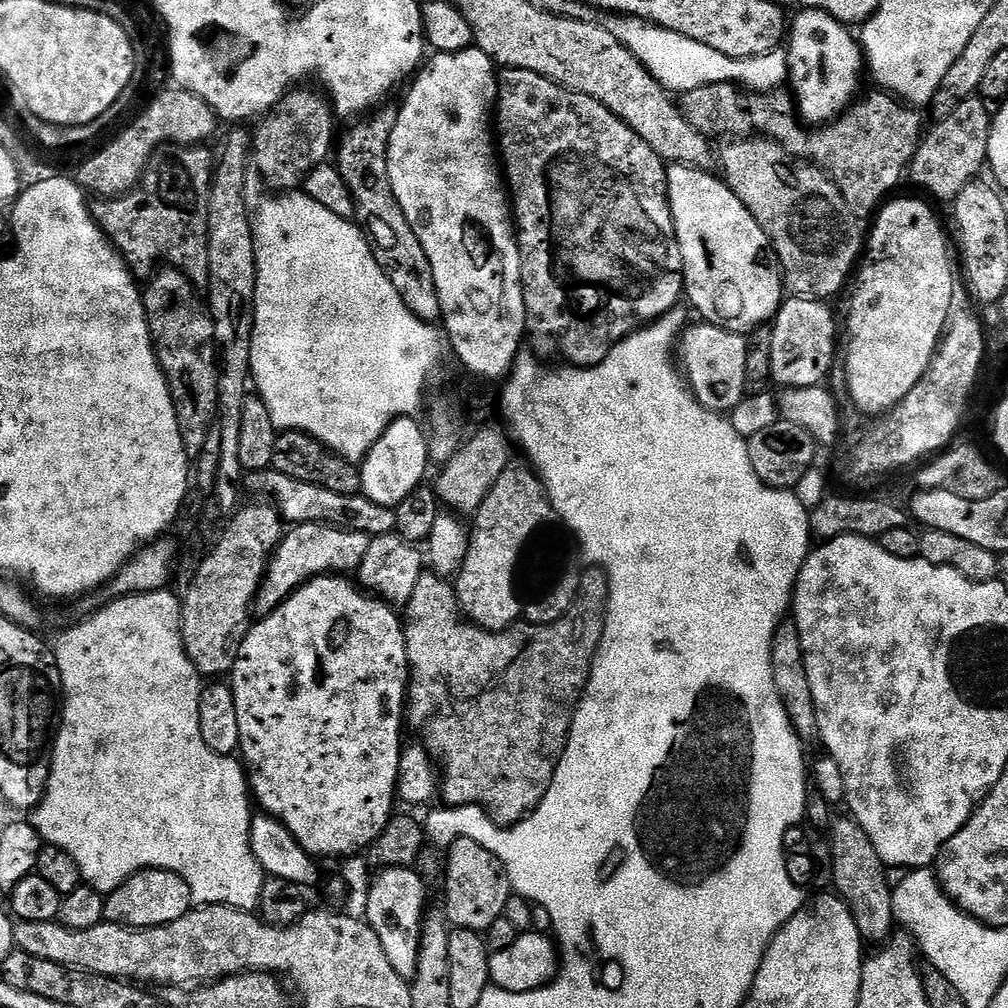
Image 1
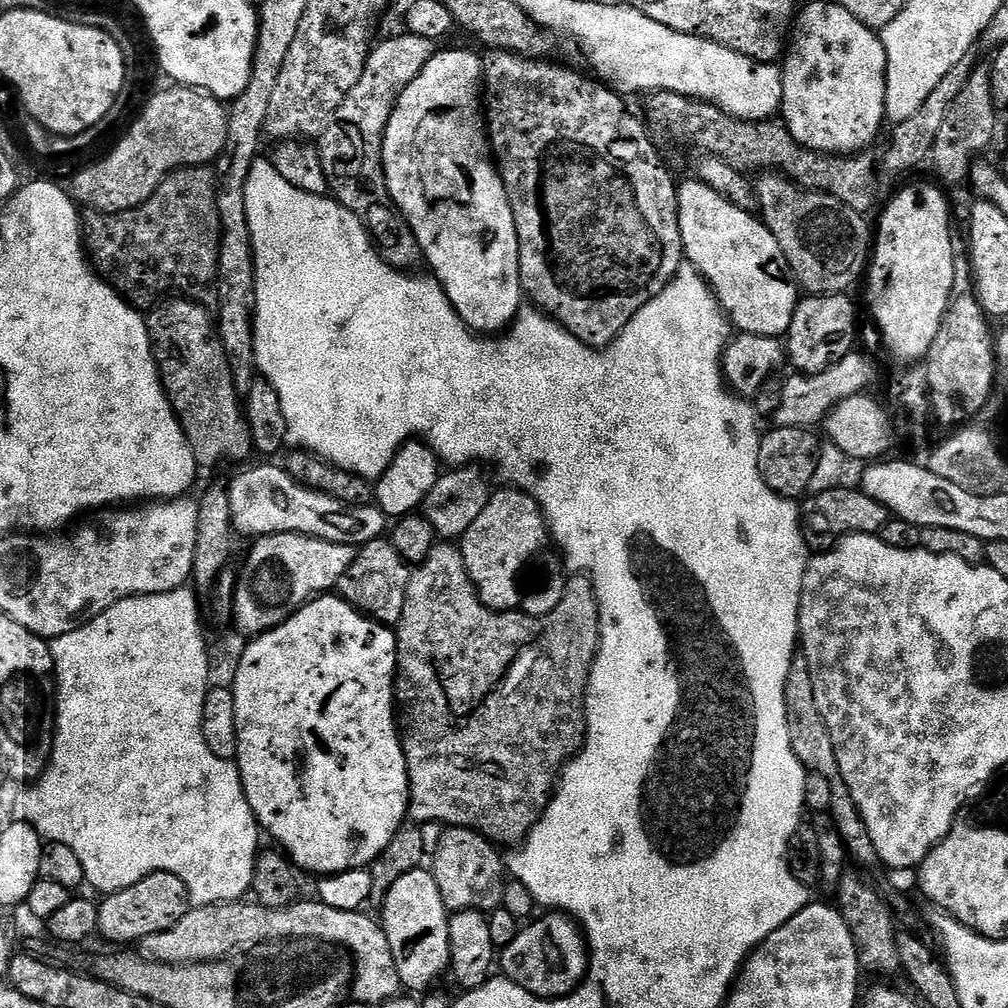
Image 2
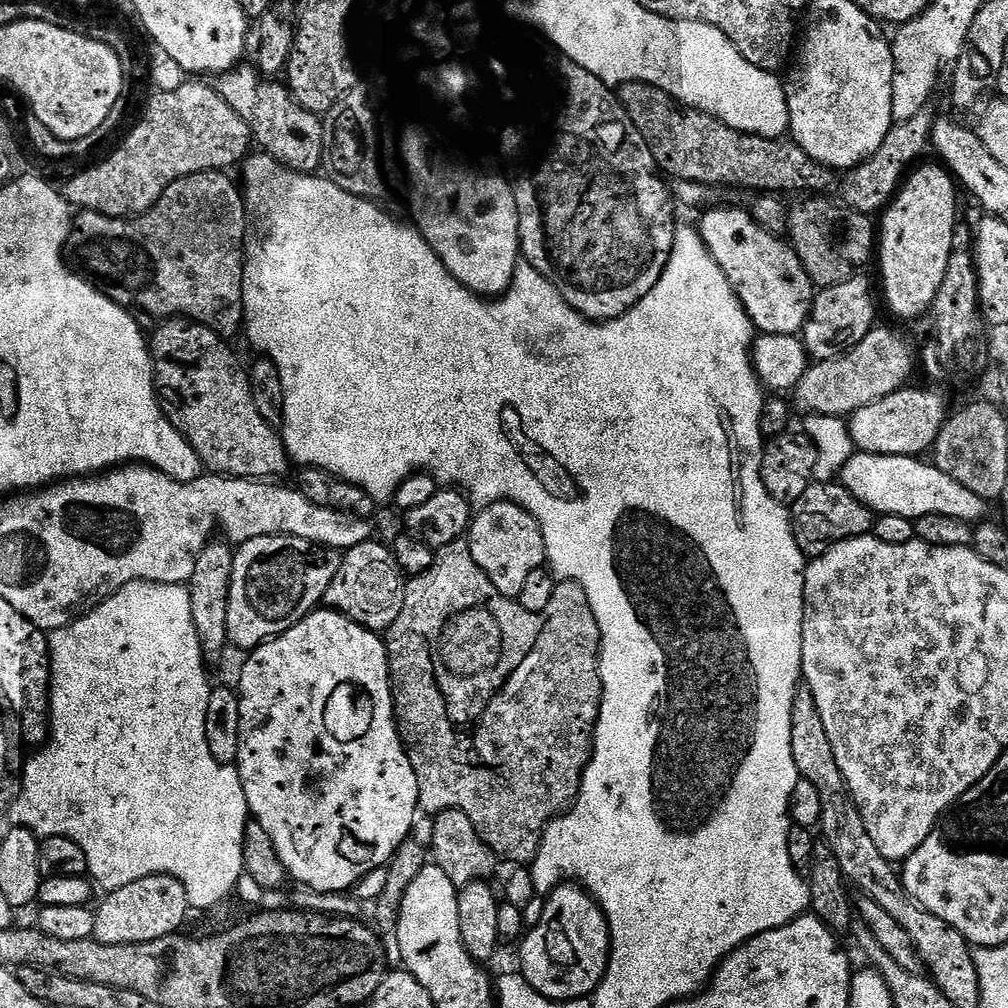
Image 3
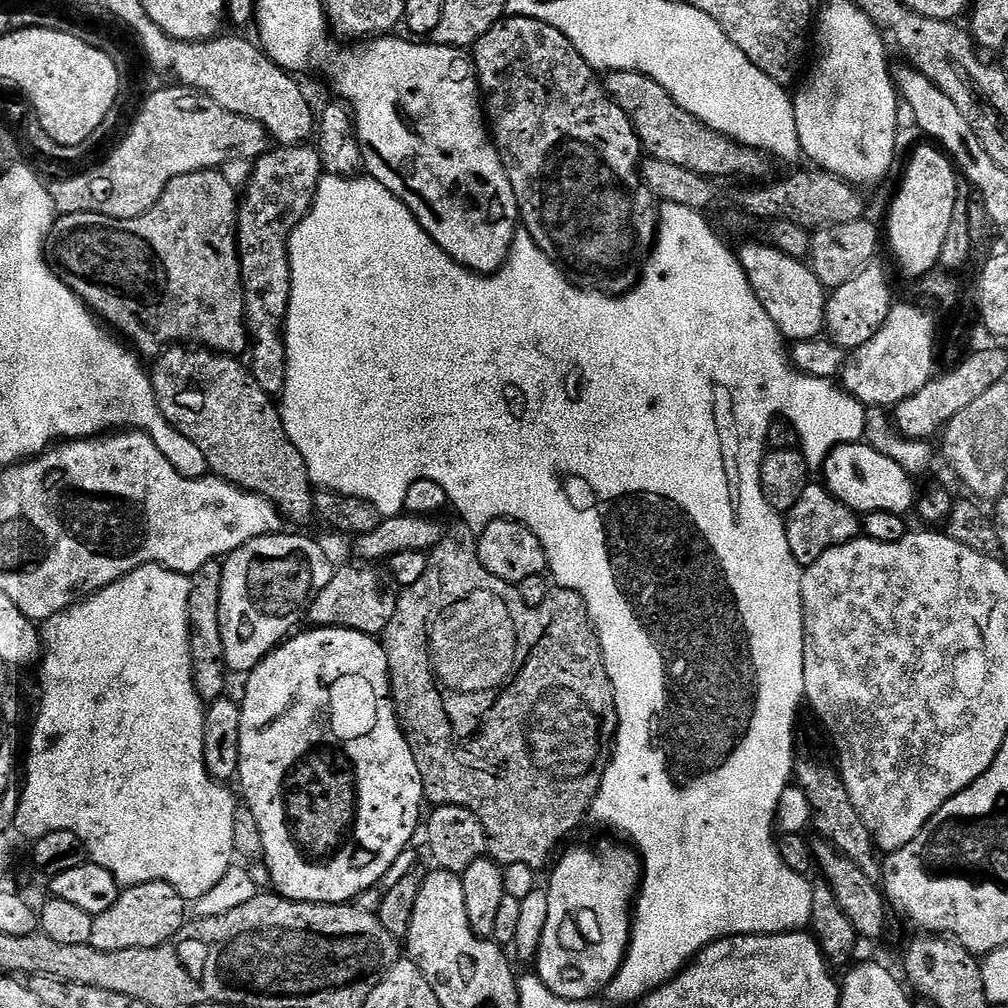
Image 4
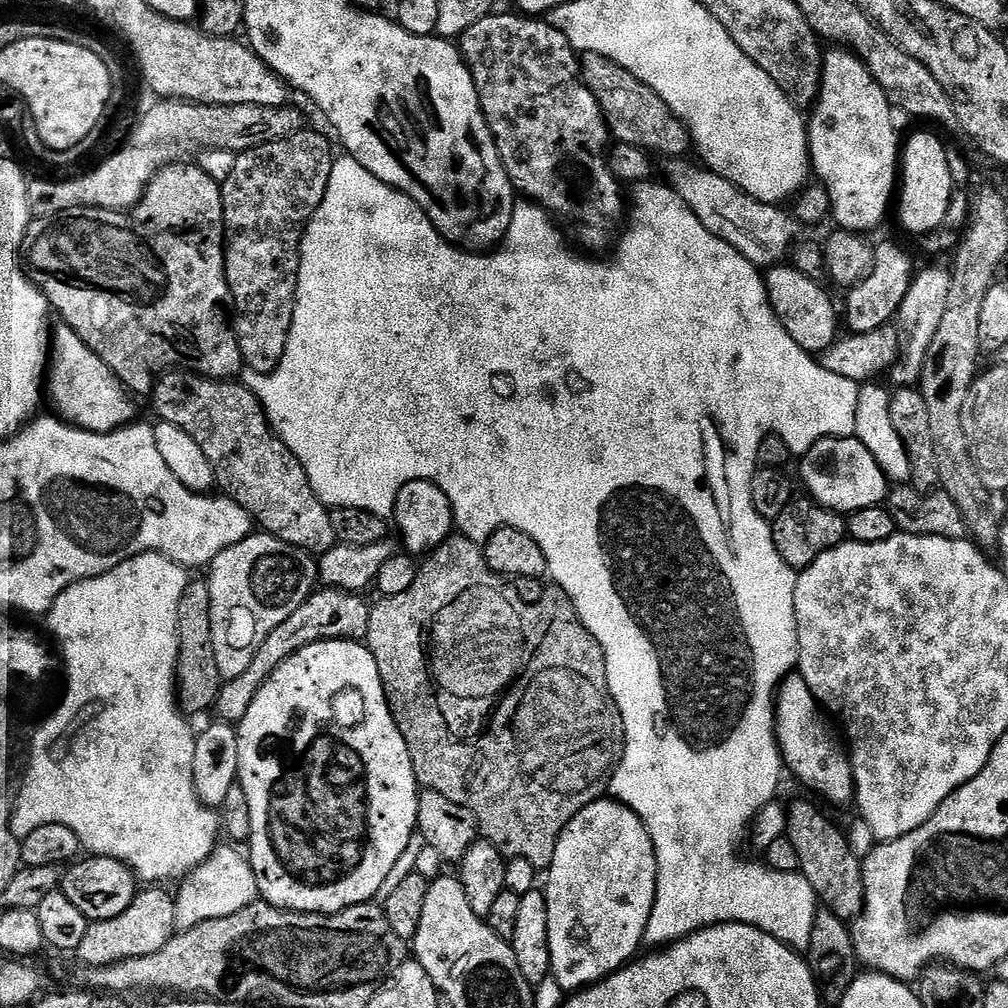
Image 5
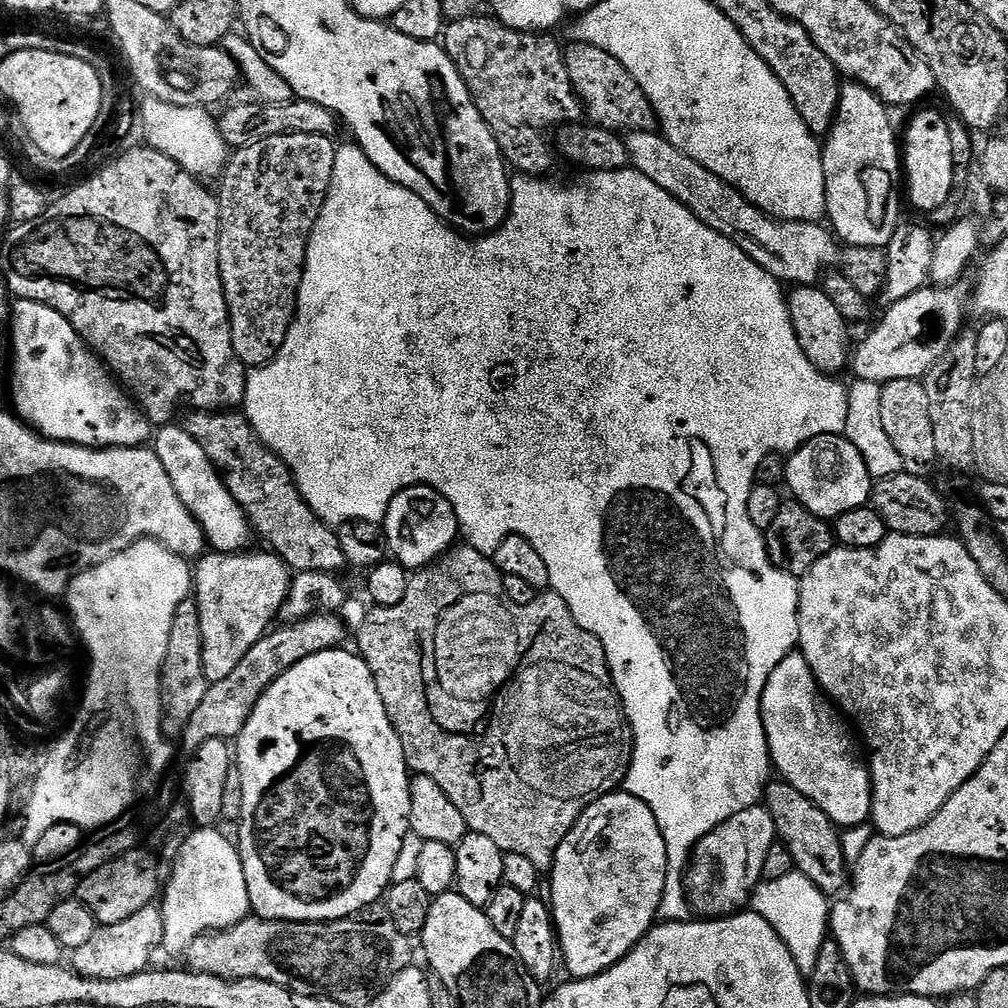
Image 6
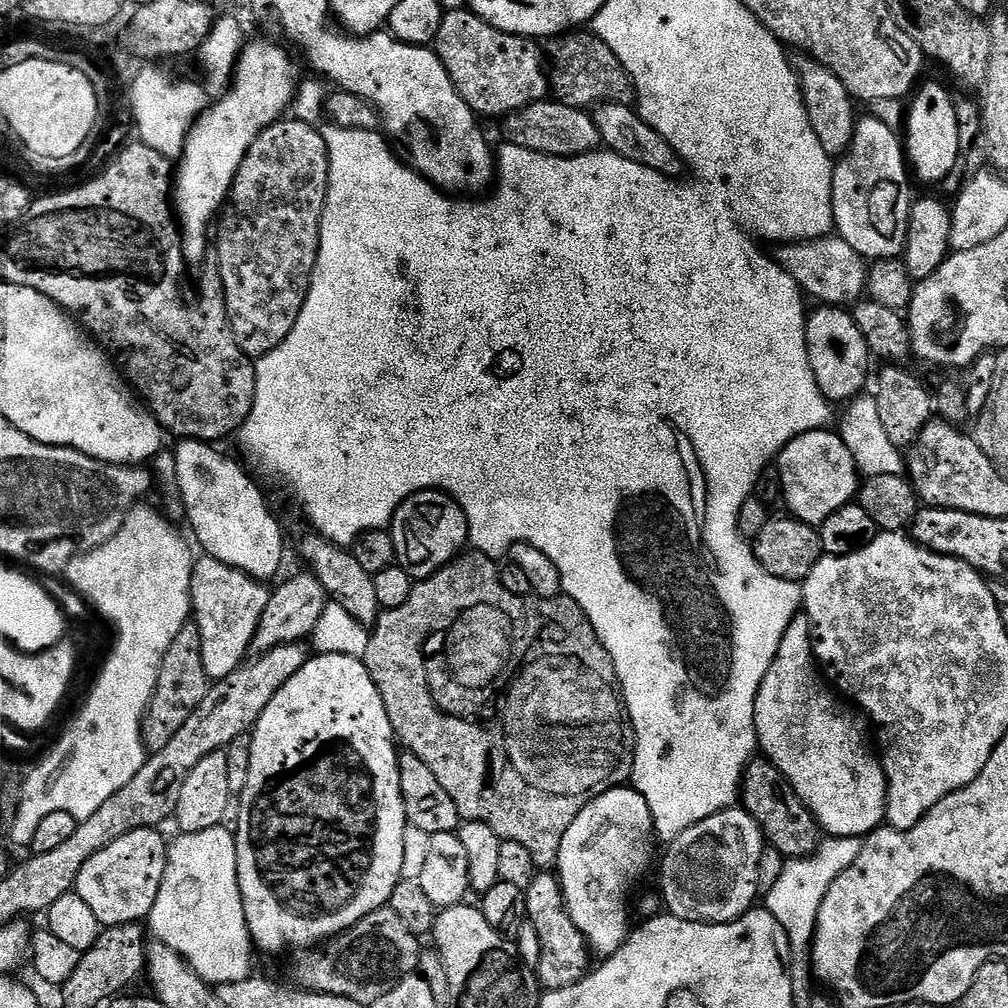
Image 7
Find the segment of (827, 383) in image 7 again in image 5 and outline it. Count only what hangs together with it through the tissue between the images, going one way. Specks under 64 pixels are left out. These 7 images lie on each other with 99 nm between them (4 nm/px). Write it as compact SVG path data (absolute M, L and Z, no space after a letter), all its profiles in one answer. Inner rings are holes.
M777 266L767 269L768 301L776 317L782 322L786 334L811 354L823 354L836 343L842 320L836 317L836 304L828 297L825 285L802 274L794 266Z

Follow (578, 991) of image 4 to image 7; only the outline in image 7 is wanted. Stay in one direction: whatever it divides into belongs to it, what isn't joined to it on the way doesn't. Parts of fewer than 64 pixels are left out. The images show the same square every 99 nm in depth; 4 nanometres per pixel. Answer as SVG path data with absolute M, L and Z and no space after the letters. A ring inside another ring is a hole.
M631 786L611 788L606 794L593 798L586 810L582 810L578 818L574 818L570 830L566 830L558 861L560 889L564 892L564 902L574 926L578 926L589 949L597 957L613 956L628 941L628 895L635 890L636 883L651 870L656 844L658 845L658 837L650 806L646 806L646 798L642 798L642 794L638 794Z

